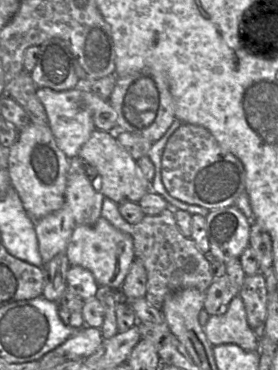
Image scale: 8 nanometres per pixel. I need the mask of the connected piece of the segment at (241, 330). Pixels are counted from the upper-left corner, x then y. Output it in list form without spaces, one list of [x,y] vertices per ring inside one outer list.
[[[239,295],[222,312],[209,317],[204,333],[213,347],[235,344],[246,351],[258,352],[259,337],[248,324],[245,305]]]

